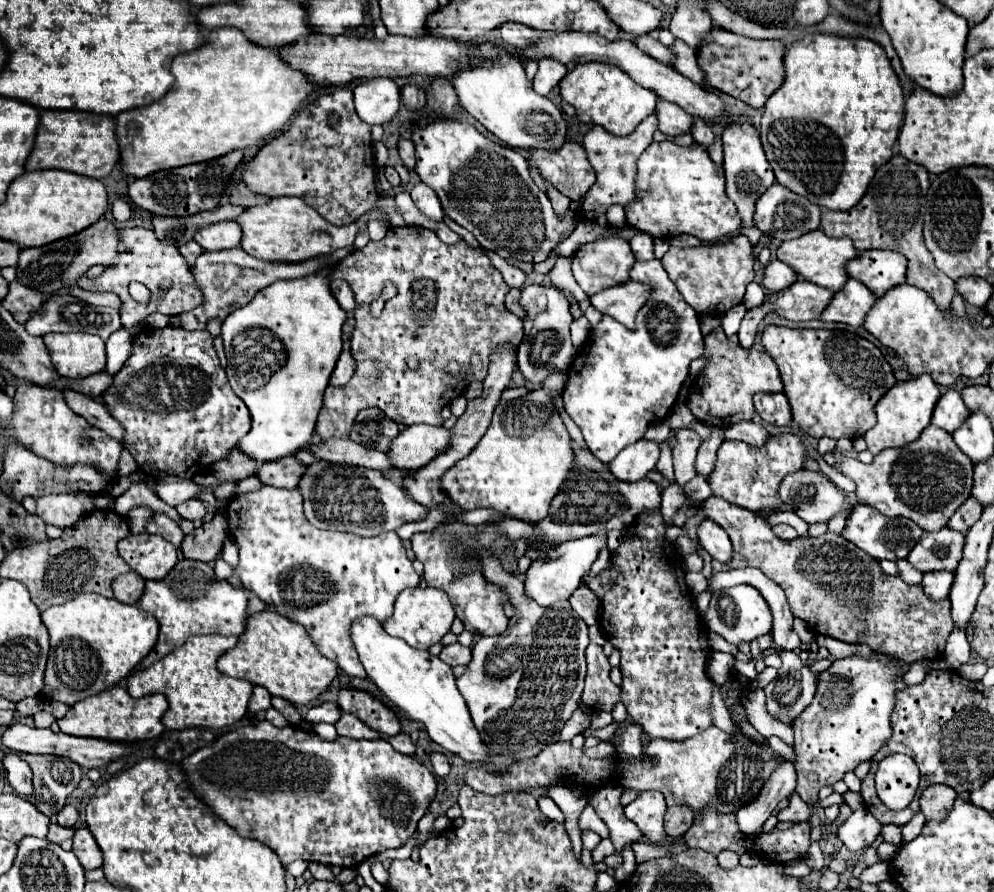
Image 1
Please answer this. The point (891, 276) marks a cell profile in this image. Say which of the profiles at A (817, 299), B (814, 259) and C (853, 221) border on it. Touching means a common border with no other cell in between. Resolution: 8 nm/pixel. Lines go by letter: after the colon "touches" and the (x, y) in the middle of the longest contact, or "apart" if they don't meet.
A: apart
B: touches (849, 262)
C: touches (894, 251)

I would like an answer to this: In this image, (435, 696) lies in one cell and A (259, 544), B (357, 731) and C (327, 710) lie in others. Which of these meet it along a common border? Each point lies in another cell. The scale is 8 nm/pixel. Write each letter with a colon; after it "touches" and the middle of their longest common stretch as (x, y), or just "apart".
A: touches (354, 644)
B: apart
C: apart

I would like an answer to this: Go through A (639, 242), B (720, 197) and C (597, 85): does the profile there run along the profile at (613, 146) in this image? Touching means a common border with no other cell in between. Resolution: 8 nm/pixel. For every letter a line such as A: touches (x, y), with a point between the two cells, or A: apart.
A: apart
B: touches (635, 175)
C: touches (622, 135)

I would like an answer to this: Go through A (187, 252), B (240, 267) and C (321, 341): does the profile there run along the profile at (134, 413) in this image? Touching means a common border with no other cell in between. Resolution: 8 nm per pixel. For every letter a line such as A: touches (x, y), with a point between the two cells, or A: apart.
A: apart
B: touches (191, 330)
C: touches (242, 401)

